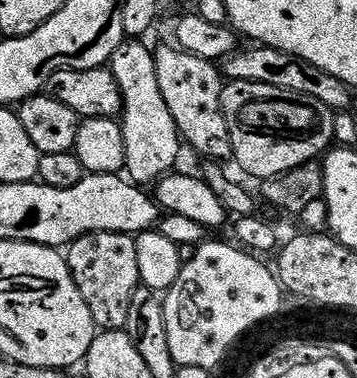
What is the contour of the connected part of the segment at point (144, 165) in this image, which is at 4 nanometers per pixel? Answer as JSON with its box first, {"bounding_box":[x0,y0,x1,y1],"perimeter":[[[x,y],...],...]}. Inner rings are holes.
{"bounding_box":[110,37,182,185],"perimeter":[[[136,37],[125,38],[114,49],[110,60],[110,70],[114,81],[120,87],[122,96],[122,114],[118,122],[124,138],[124,166],[127,178],[137,185],[152,185],[161,175],[173,170],[174,159],[182,144],[180,132],[162,101],[162,92],[158,89],[158,73],[154,73],[153,48]]]}

